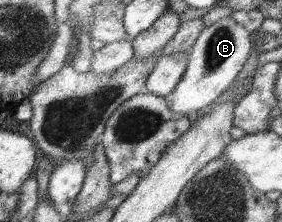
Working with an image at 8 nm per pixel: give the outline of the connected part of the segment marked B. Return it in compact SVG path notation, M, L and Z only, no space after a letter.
M231 16L204 27L188 53L187 65L179 85L166 97L170 110L188 118L191 112L212 105L221 93L233 88L252 47L250 31Z

